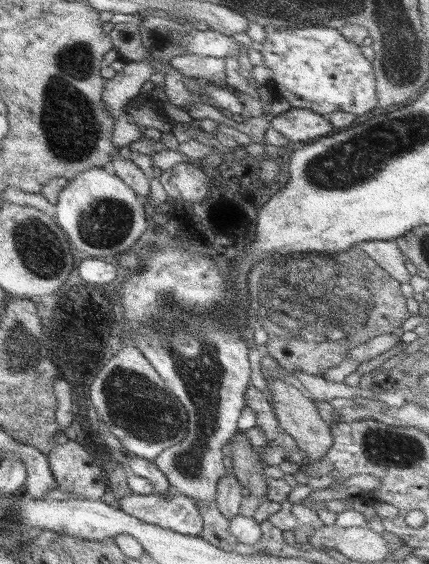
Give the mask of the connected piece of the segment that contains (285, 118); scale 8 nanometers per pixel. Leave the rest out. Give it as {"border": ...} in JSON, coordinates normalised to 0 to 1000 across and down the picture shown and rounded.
{"border":[[[676,190],[655,202],[639,204],[625,216],[627,227],[657,241],[674,257],[685,252],[725,252],[760,243],[772,223],[758,206],[732,197]]]}

